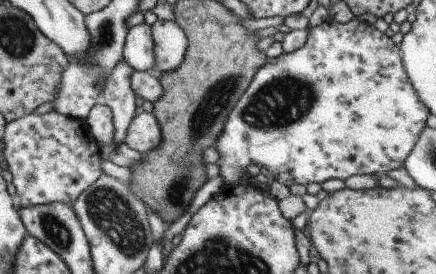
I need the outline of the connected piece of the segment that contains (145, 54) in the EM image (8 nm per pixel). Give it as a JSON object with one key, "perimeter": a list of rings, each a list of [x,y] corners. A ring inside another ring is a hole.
{"perimeter":[[[152,19],[132,27],[125,56],[136,71],[153,72],[158,68],[159,54],[156,49]]]}

